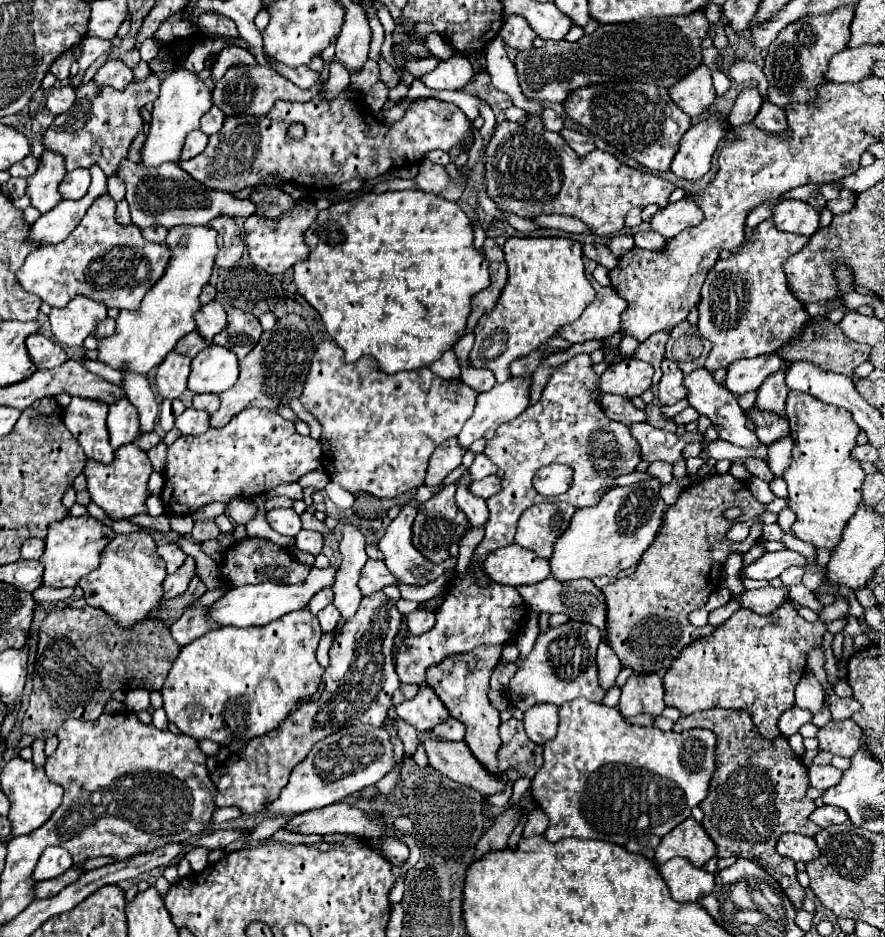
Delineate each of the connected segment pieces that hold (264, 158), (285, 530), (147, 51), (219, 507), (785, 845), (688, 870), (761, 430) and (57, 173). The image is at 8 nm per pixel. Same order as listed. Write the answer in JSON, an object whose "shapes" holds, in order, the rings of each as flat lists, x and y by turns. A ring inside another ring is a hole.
{"shapes":[[[342,92,332,102,324,102,320,96,306,104,280,100,266,116,226,118,222,130,210,136,206,150,192,160,180,160,180,168,206,188,230,194,258,184,270,172,278,172,284,180,306,188,322,190,326,186,326,190,334,190,340,182,352,178,370,180,390,168,418,162,430,150,450,152,454,146,460,146,468,152,472,142,472,122,450,102,420,98,408,106,402,120,386,126,368,114,360,102,348,102,346,92],[292,122,306,126,302,140,288,142,286,130]],[[274,508,270,512,266,512,268,524,284,534,284,536,296,536,296,532,300,532,300,516,292,510,292,508]],[[150,38,150,40,146,40,146,42,140,46,140,56,142,56,142,60,144,60,144,62,154,60,154,58,156,58,156,54,158,54,158,46,154,44,154,40,152,40,152,38]],[[214,502,212,504,208,504,196,511,192,516,194,521,197,520,214,520,217,516,224,513,224,504,221,502]],[[784,834,784,836,780,836,776,850,782,856,792,858,794,862,798,862,798,860,810,862,810,860,816,860,820,856,820,850,818,850,814,838,808,838,808,836,802,836,802,834]],[[674,858,658,866,670,894,676,902,696,902,714,888,716,876,704,868,696,868,690,860]],[[752,408,752,410,748,410,748,416,754,422,754,432,758,434,760,442,764,442,764,444,772,444,780,436,788,434,788,422,778,418,776,414,760,412,760,410]],[[44,152,36,174,28,176,26,180,28,182,26,194,34,208,38,208,40,212,48,212,62,200,58,192,58,184,64,178,64,174,66,170,62,156,56,152]]]}

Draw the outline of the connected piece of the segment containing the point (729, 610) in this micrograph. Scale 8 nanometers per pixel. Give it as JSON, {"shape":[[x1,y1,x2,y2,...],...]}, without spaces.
{"shape":[[730,600,726,606,712,610,708,622,710,622,712,626,720,626,720,624,724,624,724,622,726,622,738,608,740,608,740,604,736,604,736,600]]}

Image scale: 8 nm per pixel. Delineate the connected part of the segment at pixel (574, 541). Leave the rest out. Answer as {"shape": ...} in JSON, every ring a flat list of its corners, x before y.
{"shape":[[648,480,632,486,612,488,598,506,576,510,564,536,556,540,550,556,552,576,560,582,598,576,616,576,620,570,634,566,644,550,652,544,666,510,660,498,660,482]]}

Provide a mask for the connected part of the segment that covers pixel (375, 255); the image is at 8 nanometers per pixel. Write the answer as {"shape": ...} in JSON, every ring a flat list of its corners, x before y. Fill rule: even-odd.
{"shape":[[422,190,364,194,356,200,334,202,330,208,318,212,312,226,304,232,304,240,310,248,310,256,306,262,294,264,294,282,296,282,298,292,308,300,310,306,314,306,318,310,328,334,346,352,344,358,348,362,356,362,362,356,372,356,378,360,380,370,384,370,386,374,396,374,400,370,416,370,420,366,428,366,434,360,438,360,448,348,452,348,458,342,458,338,462,336,460,332,464,332,466,318,470,314,470,298,490,284,488,260,474,248,474,230,472,230,468,216,462,212,462,208,456,202,450,202,442,196,434,196,434,194,428,194]]}

